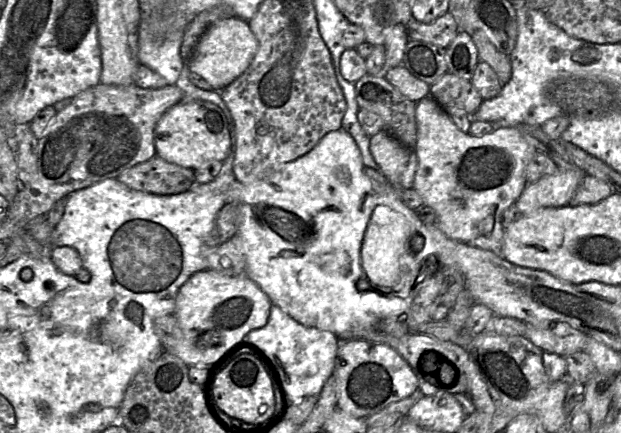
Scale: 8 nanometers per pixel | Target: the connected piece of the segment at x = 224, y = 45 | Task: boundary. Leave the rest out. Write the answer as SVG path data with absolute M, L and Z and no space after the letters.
M226 17L207 28L185 65L188 66L190 72L205 79L213 90L220 91L247 69L257 49L258 41L248 22L239 17Z

